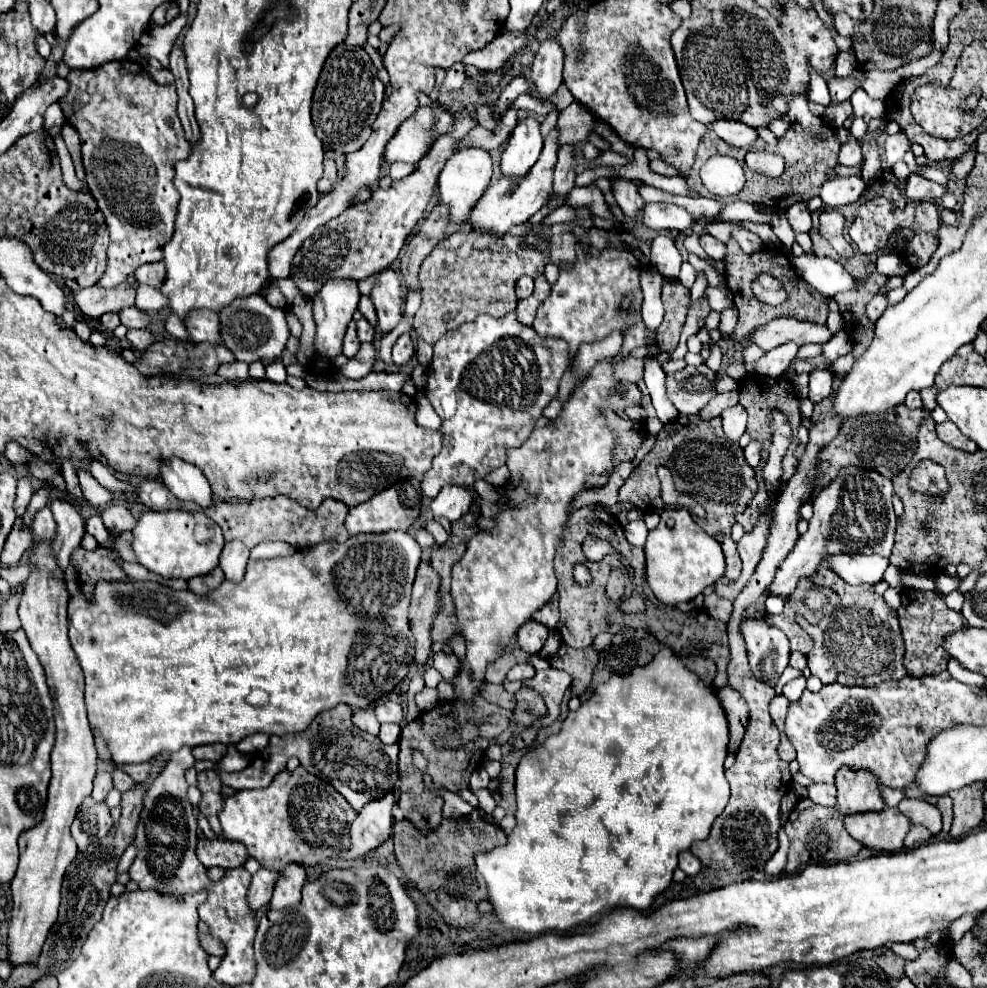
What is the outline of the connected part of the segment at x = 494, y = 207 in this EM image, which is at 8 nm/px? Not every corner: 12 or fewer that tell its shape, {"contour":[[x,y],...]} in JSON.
{"contour":[[558,129],[512,187],[502,177],[472,209],[474,231],[506,233],[552,195]]}

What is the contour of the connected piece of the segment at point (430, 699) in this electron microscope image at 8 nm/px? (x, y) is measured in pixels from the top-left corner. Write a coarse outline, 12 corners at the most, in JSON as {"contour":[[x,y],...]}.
{"contour":[[422,689],[416,695],[420,711],[428,711],[436,705],[434,689]]}

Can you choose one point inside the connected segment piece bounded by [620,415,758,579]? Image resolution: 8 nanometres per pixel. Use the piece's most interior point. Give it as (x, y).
(684, 445)

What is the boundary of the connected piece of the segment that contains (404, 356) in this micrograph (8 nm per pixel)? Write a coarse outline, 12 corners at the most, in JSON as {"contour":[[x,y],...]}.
{"contour":[[410,333],[398,337],[392,347],[392,361],[404,365],[414,355]]}

